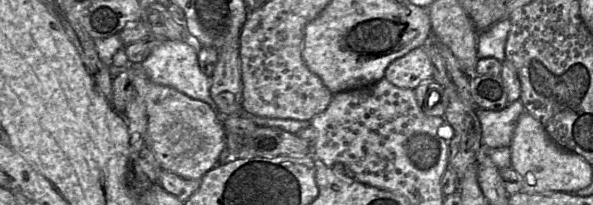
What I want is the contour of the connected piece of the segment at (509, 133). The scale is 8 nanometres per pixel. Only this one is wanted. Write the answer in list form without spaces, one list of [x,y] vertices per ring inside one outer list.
[[[520,98],[501,111],[476,109],[482,129],[482,145],[489,148],[510,147],[520,115],[525,112]]]

